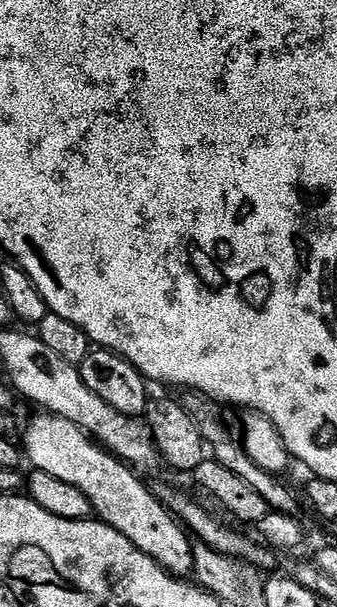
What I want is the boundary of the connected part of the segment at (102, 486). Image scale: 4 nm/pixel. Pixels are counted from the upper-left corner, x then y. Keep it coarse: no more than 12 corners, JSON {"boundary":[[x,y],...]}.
{"boundary":[[72,420],[26,422],[24,458],[183,580],[194,549],[131,467]]}

